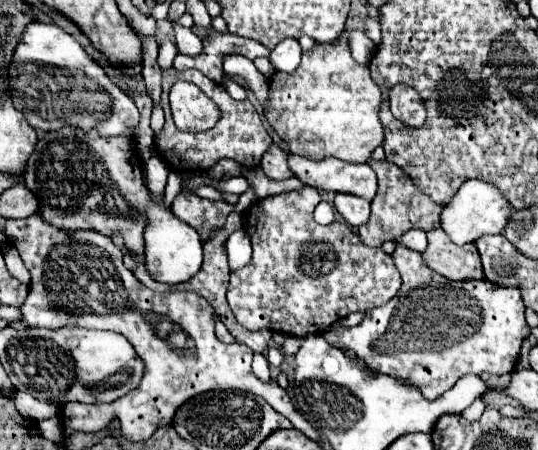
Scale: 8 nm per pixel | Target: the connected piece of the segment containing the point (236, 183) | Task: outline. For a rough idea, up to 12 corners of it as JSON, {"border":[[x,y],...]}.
{"border":[[244,177],[220,181],[222,191],[242,195],[248,191]]}

